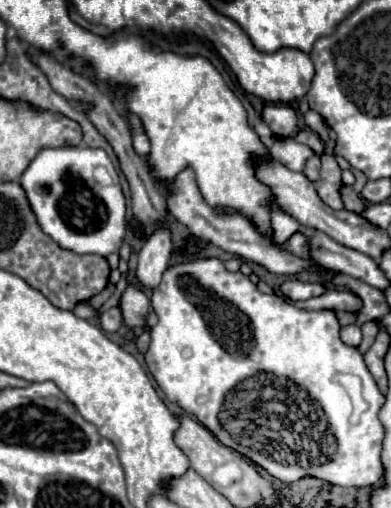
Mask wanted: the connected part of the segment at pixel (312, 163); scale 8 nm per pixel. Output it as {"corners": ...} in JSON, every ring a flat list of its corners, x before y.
{"corners":[[318,156,308,158,306,168,304,168,304,174,306,174,306,178,312,180,312,182,318,182,318,180,320,180,320,158,318,158]]}

